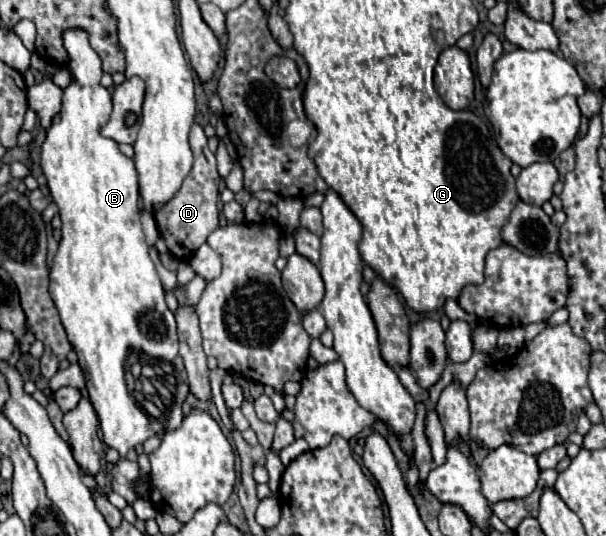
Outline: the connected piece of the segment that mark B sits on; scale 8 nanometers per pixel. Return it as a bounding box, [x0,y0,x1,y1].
[40,30,190,458]

